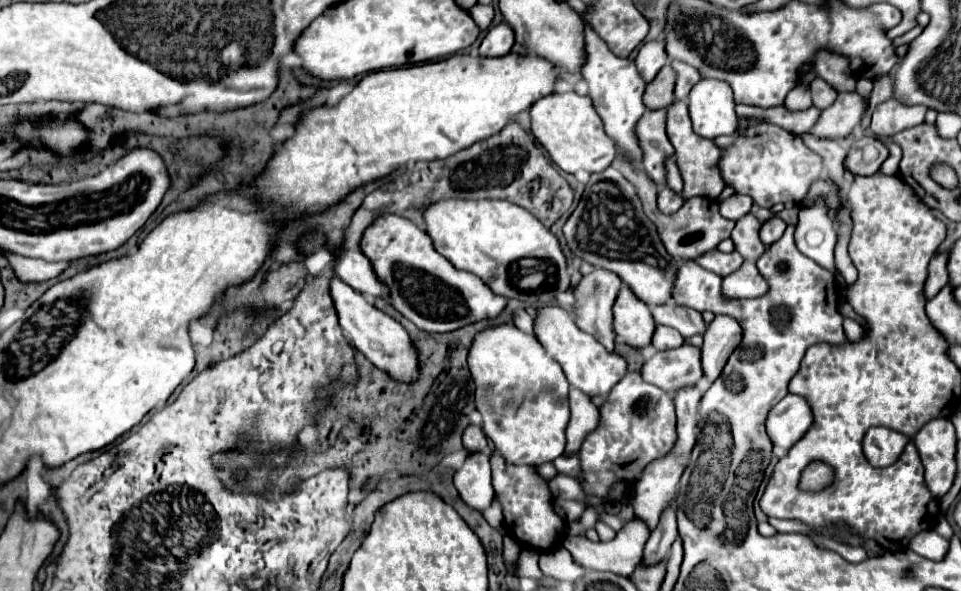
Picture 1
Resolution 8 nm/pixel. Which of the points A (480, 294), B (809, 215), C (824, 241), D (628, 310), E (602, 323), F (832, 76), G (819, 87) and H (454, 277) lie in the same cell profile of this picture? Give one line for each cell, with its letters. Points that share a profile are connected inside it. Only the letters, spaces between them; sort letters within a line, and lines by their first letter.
A H
B C
D
E
F
G

